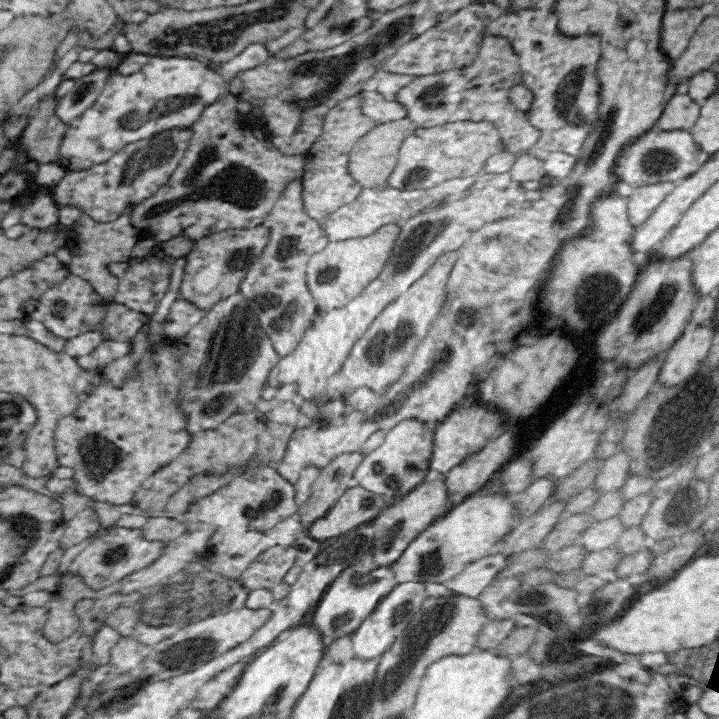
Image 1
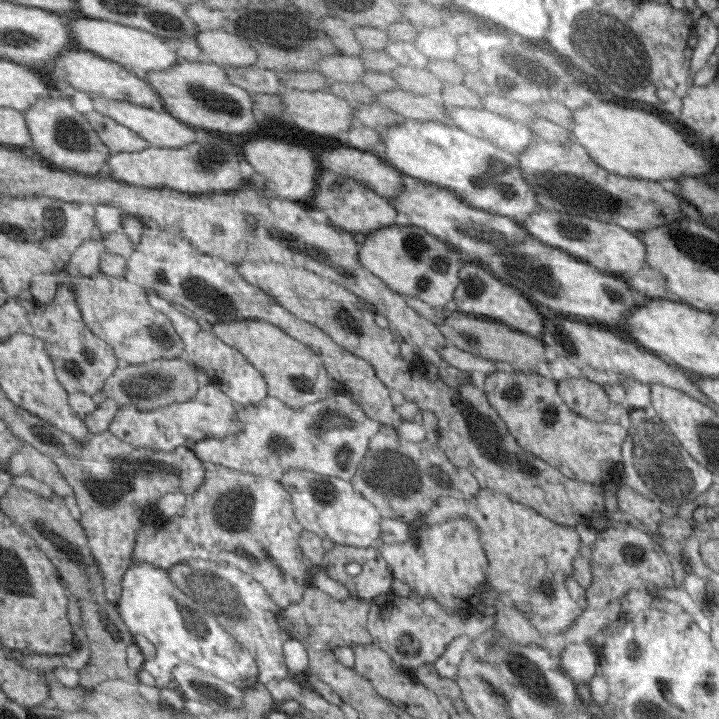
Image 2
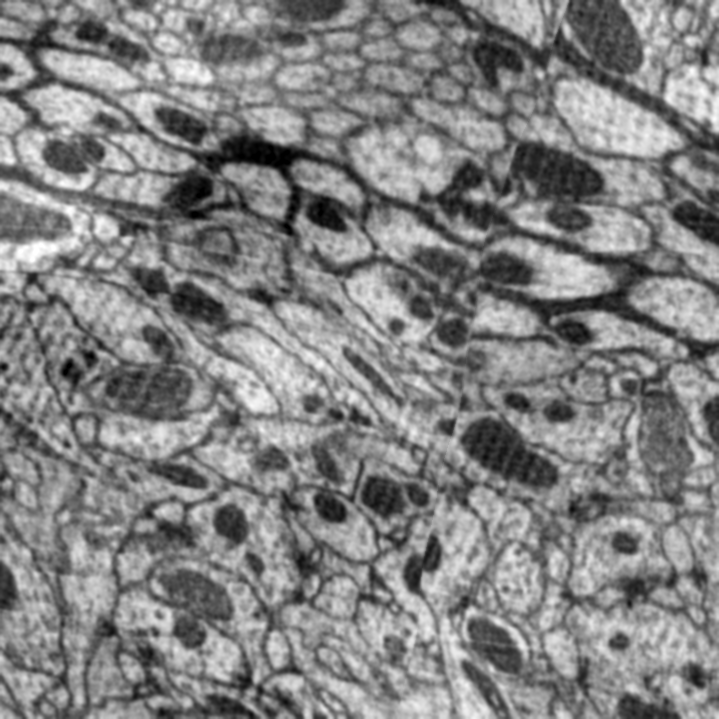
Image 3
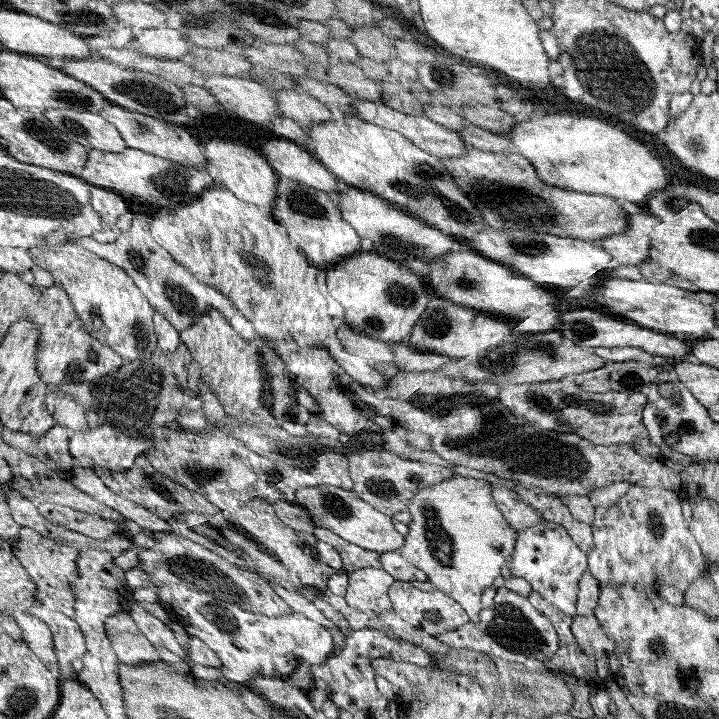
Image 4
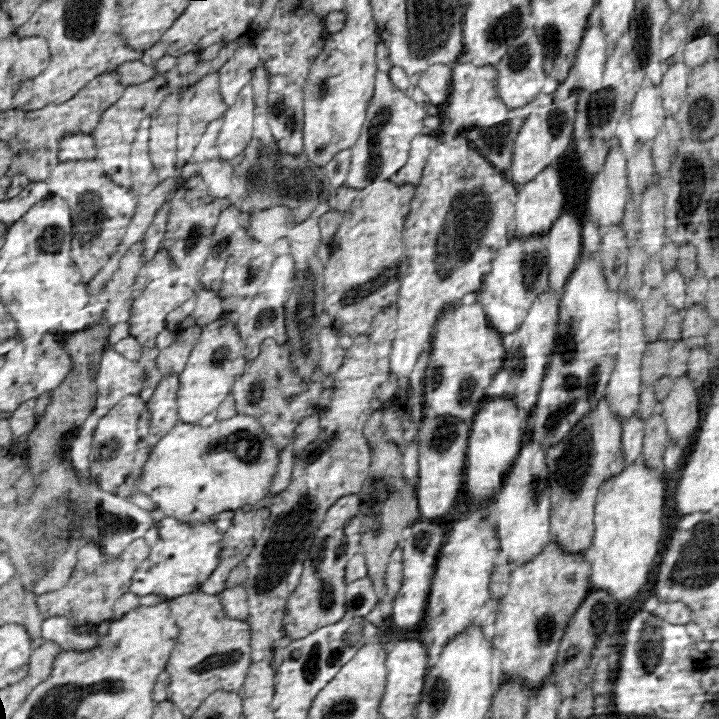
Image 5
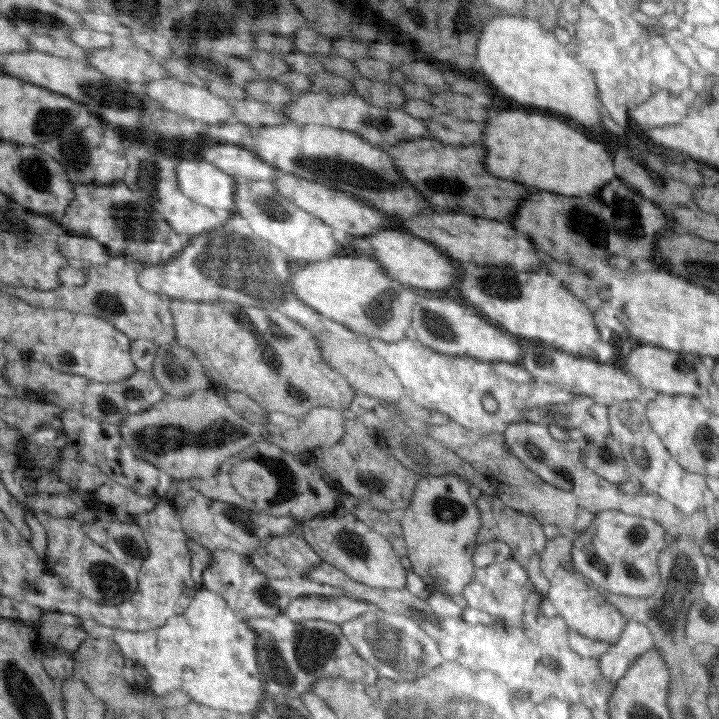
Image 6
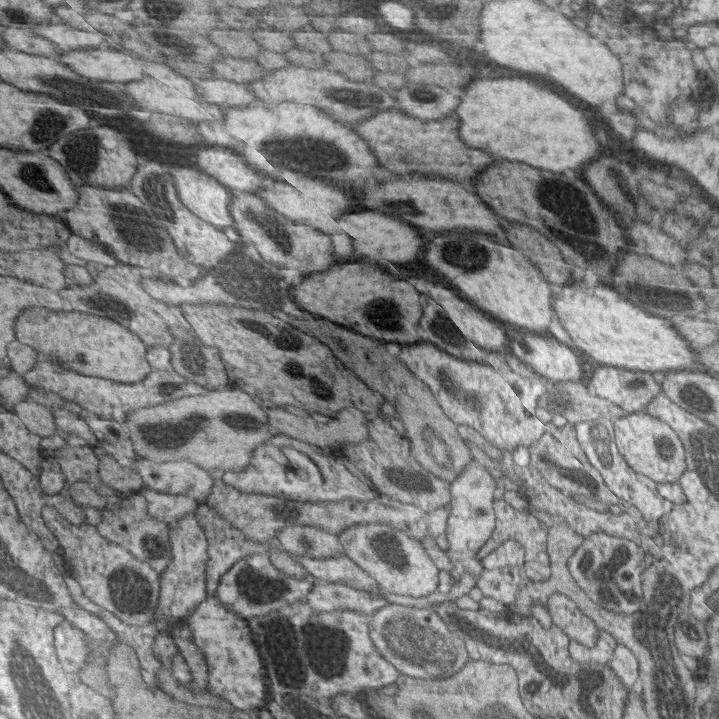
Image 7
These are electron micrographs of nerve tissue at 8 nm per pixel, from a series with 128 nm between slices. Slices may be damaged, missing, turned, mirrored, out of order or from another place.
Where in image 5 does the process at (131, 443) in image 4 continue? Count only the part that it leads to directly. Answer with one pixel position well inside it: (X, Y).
(217, 175)

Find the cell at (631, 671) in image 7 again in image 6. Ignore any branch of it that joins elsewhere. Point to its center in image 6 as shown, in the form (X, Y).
(639, 638)

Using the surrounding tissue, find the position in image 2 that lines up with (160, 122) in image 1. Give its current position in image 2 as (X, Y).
(194, 599)

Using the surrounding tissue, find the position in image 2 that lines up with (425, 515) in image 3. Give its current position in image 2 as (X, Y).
(433, 494)

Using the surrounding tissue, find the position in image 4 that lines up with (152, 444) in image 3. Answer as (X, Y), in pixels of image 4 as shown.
(119, 446)

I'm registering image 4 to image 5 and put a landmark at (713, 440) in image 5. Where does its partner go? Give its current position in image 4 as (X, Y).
(476, 55)

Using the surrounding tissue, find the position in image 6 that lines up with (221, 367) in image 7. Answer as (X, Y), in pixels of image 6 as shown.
(197, 367)

